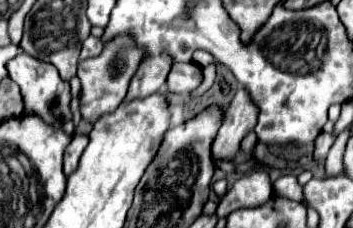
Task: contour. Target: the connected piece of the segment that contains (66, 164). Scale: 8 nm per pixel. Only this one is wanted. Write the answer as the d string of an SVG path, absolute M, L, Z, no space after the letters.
M75 133L75 135L71 137L71 143L69 143L67 151L65 151L65 161L63 161L63 171L65 171L65 175L71 175L71 173L77 169L79 159L81 159L81 155L83 155L87 143L89 143L87 135L77 135L77 133Z

